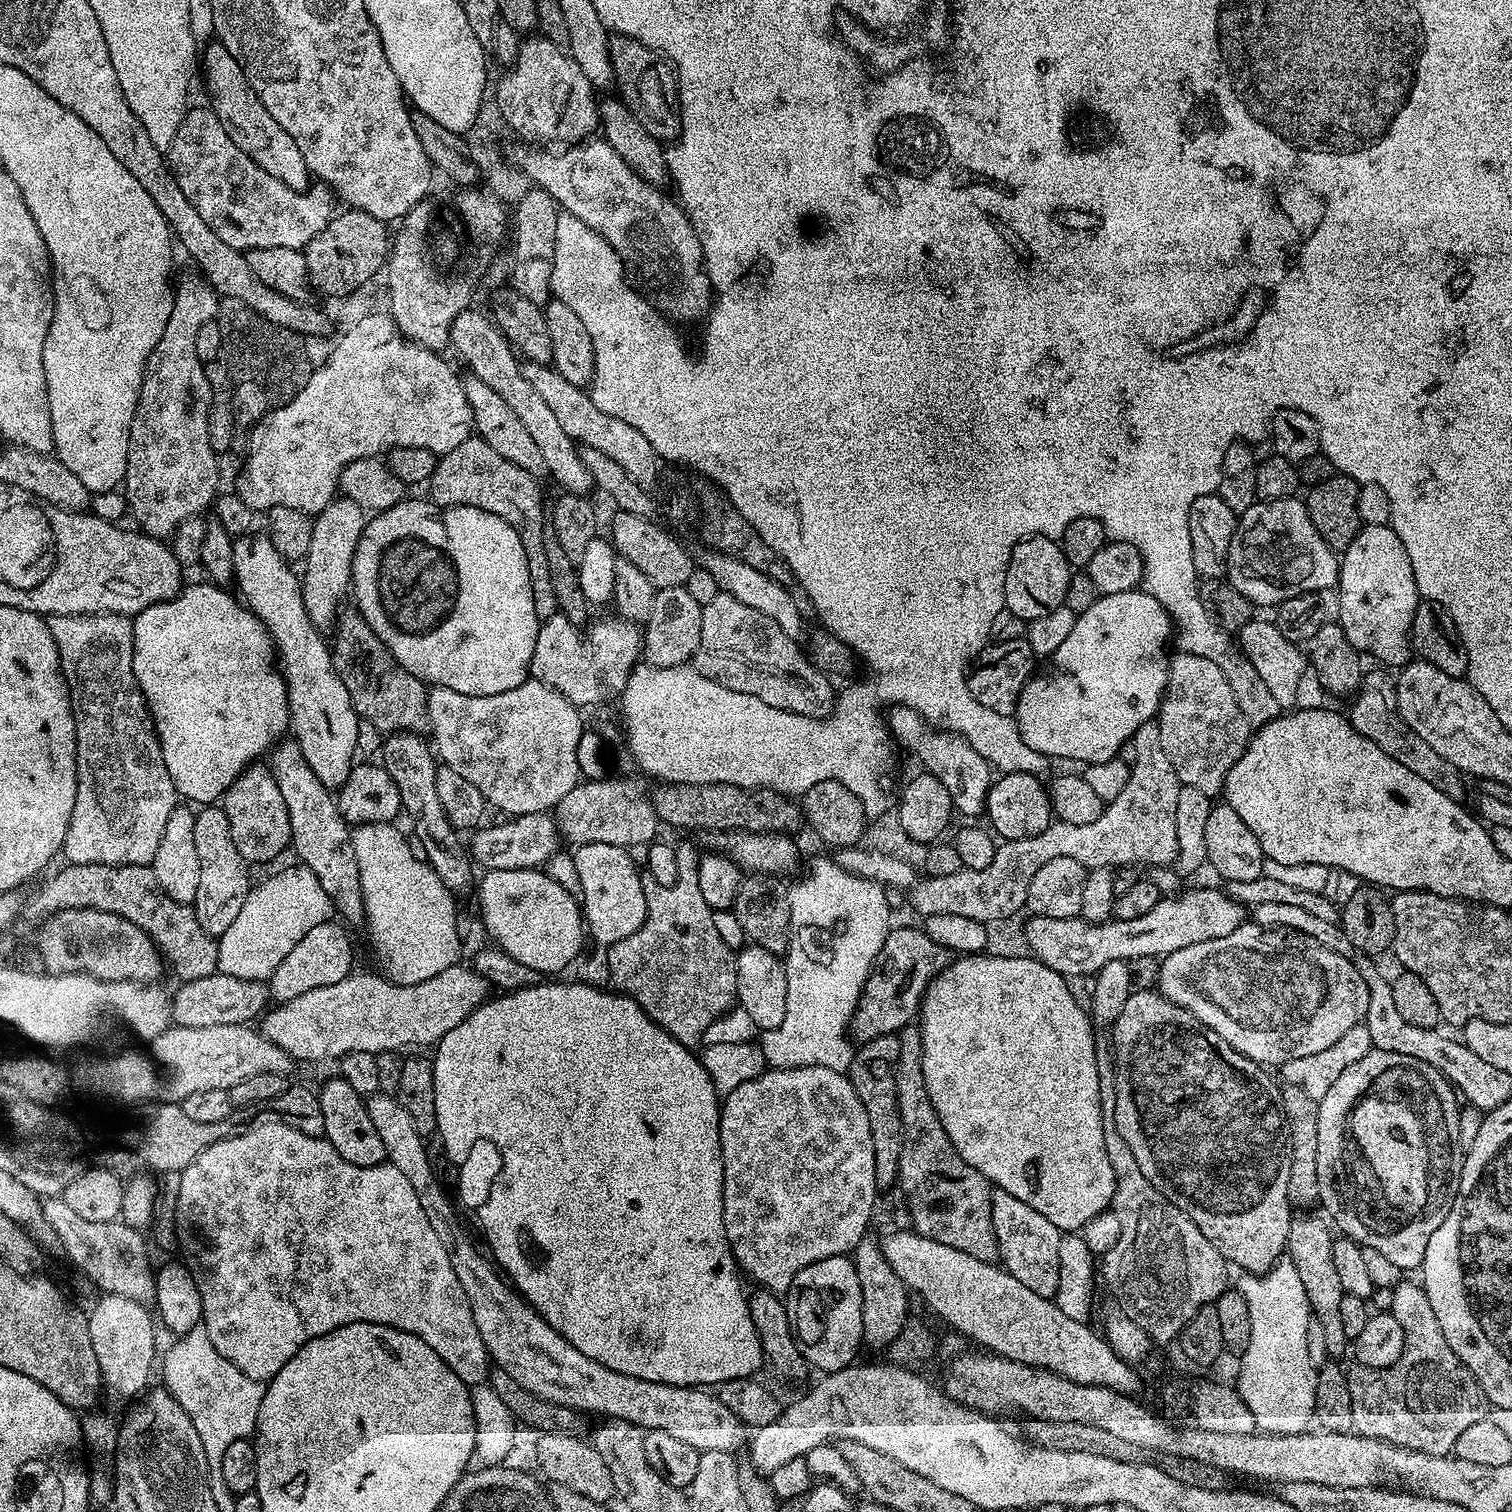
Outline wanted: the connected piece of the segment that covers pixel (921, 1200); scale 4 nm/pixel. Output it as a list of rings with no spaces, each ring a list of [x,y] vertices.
[[[915,1023],[906,1025],[900,1029],[899,1033],[900,1045],[898,1046],[898,1066],[896,1067],[896,1093],[898,1094],[898,1114],[902,1118],[902,1130],[904,1131],[904,1141],[902,1142],[902,1154],[900,1155],[900,1175],[898,1177],[898,1188],[908,1195],[908,1204],[906,1211],[912,1215],[911,1227],[920,1236],[926,1238],[934,1238],[934,1242],[942,1242],[942,1246],[954,1246],[954,1250],[962,1250],[966,1254],[970,1254],[979,1260],[995,1261],[1000,1255],[998,1250],[998,1242],[994,1234],[994,1222],[992,1221],[992,1190],[993,1187],[982,1174],[978,1174],[978,1170],[974,1170],[974,1166],[970,1166],[970,1162],[966,1162],[962,1158],[962,1154],[958,1154],[958,1150],[954,1150],[954,1142],[950,1142],[950,1138],[946,1134],[946,1130],[942,1130],[942,1122],[938,1118],[938,1114],[934,1110],[934,1102],[930,1102],[930,1094],[926,1094],[926,1078],[922,1078],[922,1034],[919,1027]]]

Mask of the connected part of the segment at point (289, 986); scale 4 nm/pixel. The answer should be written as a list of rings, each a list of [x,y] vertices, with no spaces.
[[[331,920],[320,923],[302,938],[298,945],[294,946],[290,953],[283,958],[281,965],[269,977],[269,997],[275,1003],[284,1003],[306,994],[309,990],[317,989],[320,986],[330,986],[340,982],[342,978],[351,975],[352,965],[352,944],[341,923]]]

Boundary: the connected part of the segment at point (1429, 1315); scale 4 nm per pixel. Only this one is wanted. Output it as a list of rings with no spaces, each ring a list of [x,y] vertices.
[[[1407,1278],[1401,1279],[1393,1287],[1393,1296],[1391,1314],[1398,1318],[1398,1326],[1402,1326],[1404,1335],[1402,1354],[1394,1366],[1371,1368],[1365,1364],[1356,1364],[1347,1369],[1350,1402],[1354,1406],[1354,1429],[1359,1435],[1385,1440],[1394,1446],[1422,1454],[1447,1456],[1455,1449],[1458,1438],[1470,1426],[1474,1426],[1474,1422],[1489,1415],[1488,1399],[1484,1397],[1482,1386],[1472,1371],[1461,1362],[1458,1354],[1454,1354],[1454,1350],[1450,1350],[1446,1334],[1442,1334],[1442,1326],[1438,1326],[1438,1318],[1434,1315],[1434,1310],[1430,1310],[1430,1298],[1424,1293],[1423,1283],[1416,1281],[1415,1284]]]

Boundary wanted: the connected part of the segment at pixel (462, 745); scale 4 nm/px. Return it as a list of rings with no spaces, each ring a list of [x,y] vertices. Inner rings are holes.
[[[529,678],[524,683],[519,684],[514,690],[506,690],[502,694],[490,694],[489,696],[471,696],[470,694],[458,694],[458,690],[450,690],[449,688],[433,687],[428,693],[428,721],[430,723],[430,734],[436,738],[434,740],[434,752],[443,763],[458,770],[467,781],[478,786],[485,800],[494,809],[501,808],[504,814],[509,817],[521,816],[522,814],[534,814],[535,812],[548,812],[555,809],[558,802],[562,802],[562,798],[566,798],[566,794],[570,794],[570,790],[574,790],[576,784],[581,783],[582,775],[580,773],[578,762],[578,744],[586,731],[586,725],[580,721],[581,709],[572,704],[562,693],[550,685],[544,684],[540,680]]]

